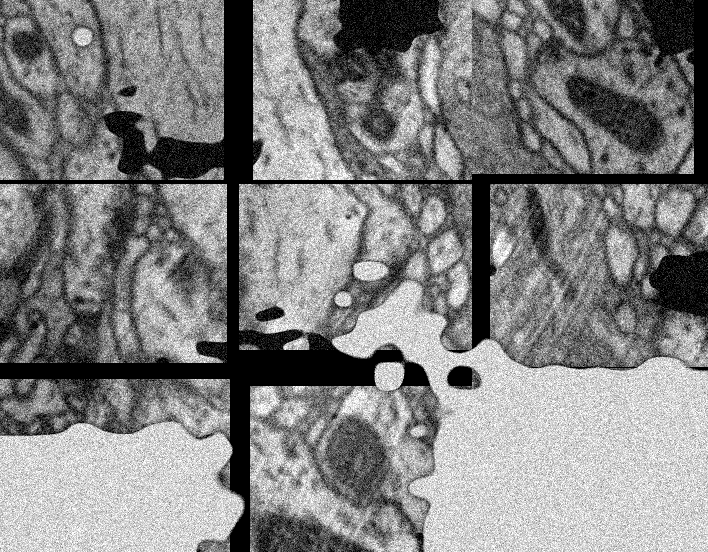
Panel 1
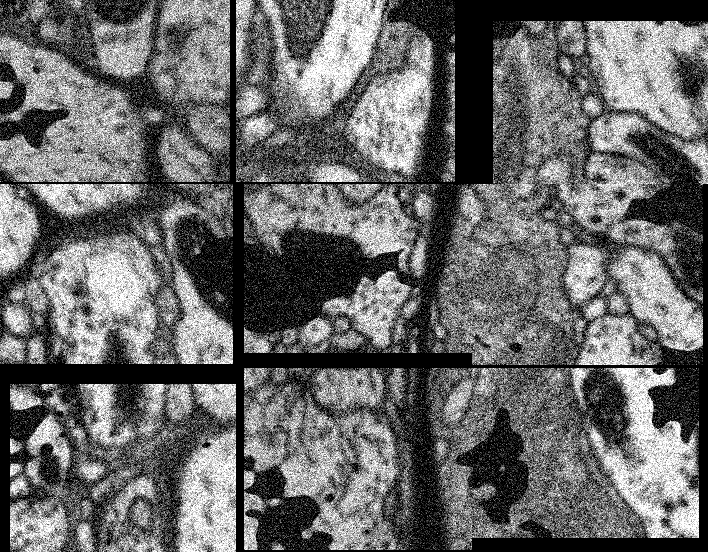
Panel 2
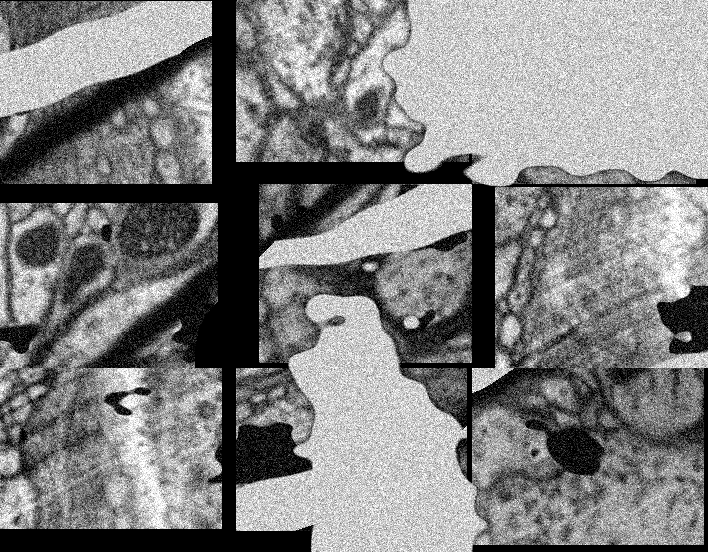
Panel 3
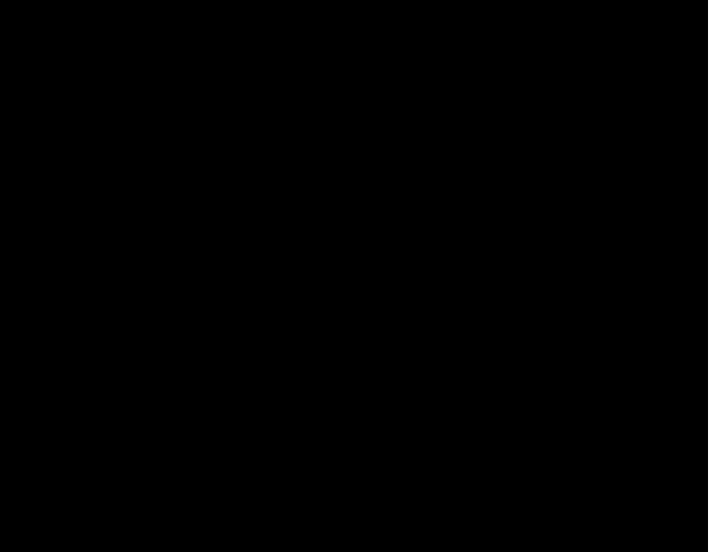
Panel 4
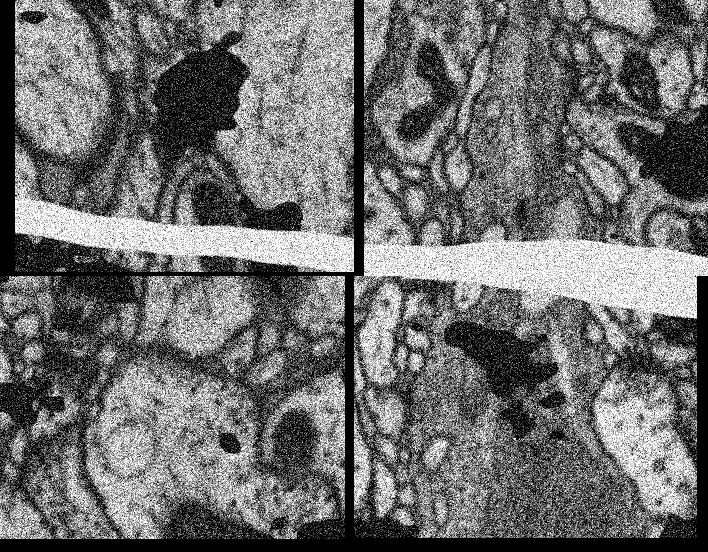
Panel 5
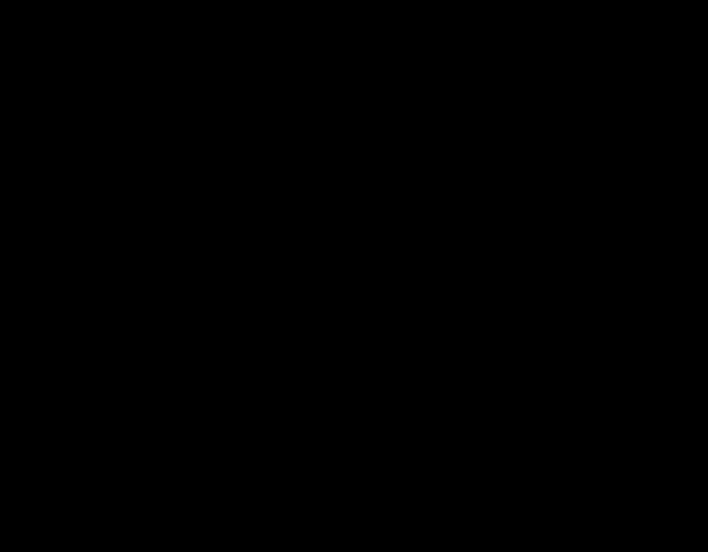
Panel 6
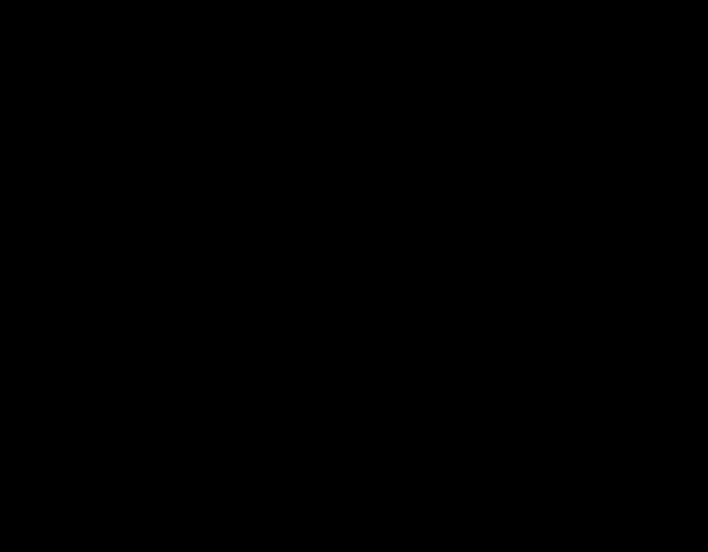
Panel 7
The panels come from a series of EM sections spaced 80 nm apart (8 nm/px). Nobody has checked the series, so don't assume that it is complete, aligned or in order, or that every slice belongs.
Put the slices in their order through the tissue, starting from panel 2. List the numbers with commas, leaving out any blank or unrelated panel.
2, 3, 5, 1

